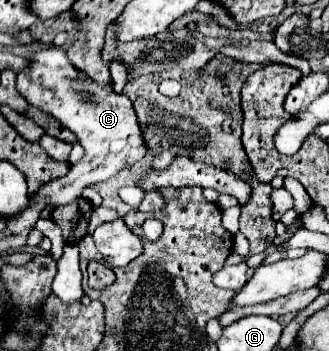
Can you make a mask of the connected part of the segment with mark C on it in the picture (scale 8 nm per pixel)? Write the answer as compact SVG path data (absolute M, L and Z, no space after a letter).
M41 51L35 57L31 57L31 67L17 73L17 91L29 101L29 105L49 113L51 117L61 121L61 125L71 129L77 135L79 143L85 147L85 157L79 163L75 163L65 177L53 179L53 181L45 183L45 187L41 187L41 191L37 191L37 195L29 195L29 205L33 205L37 201L45 201L51 207L69 205L79 199L83 189L87 189L89 185L107 181L109 177L117 175L127 165L133 165L135 161L143 159L149 151L143 131L141 131L141 125L137 121L133 103L129 103L129 97L125 93L115 93L115 89L111 85L101 85L95 79L87 79L87 75L83 71L77 71L73 65L69 65L65 51Z

